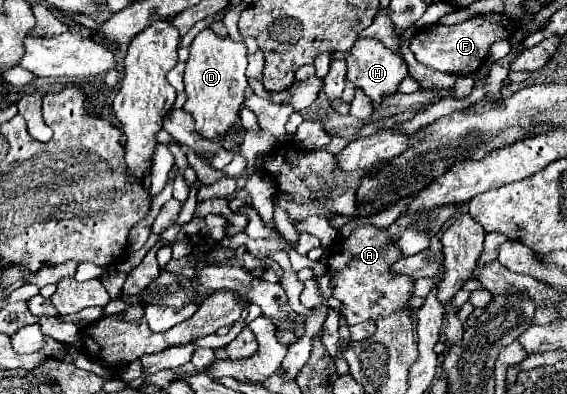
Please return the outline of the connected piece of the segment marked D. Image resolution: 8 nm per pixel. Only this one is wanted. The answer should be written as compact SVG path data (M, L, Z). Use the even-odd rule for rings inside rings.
M206 27L194 39L190 47L190 57L186 61L186 105L184 109L192 113L196 133L210 141L222 141L222 137L234 129L238 121L240 107L244 103L244 91L248 87L246 79L246 45L234 43L230 37L218 37L210 27Z

